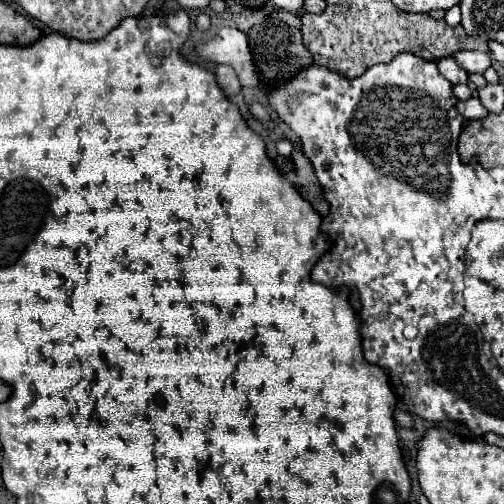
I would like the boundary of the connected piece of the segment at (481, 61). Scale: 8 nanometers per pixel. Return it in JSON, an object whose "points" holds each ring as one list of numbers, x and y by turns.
{"points":[[461,50,461,52,455,52,453,58,467,72,483,74,491,66,491,56,477,52,477,50]]}

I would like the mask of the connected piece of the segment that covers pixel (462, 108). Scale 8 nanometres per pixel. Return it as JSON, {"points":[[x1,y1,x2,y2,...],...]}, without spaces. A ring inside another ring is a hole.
{"points":[[469,98,469,100,465,100,465,102,459,102,457,106,457,112,463,116,463,118,467,118,467,120,483,120,489,112,485,110,485,106,481,104,481,100,479,98]]}

